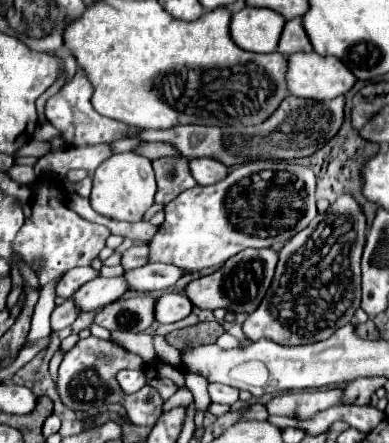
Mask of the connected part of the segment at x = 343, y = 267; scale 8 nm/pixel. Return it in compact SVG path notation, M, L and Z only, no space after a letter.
M342 193L324 213L318 213L300 233L290 237L278 251L278 263L270 289L266 291L260 307L246 317L242 331L250 341L270 339L280 345L308 345L328 339L336 329L352 323L360 307L360 257L366 243L366 215L350 193Z

